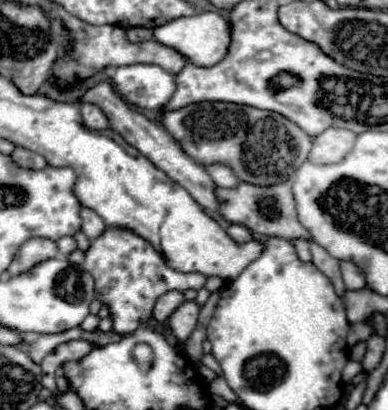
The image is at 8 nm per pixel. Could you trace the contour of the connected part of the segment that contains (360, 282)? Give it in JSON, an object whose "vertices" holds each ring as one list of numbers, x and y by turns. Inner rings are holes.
{"vertices":[[343,261,343,263,341,263,341,273,343,273,345,287,347,287,349,291,367,289,367,279,365,279,363,271,359,271,359,267,355,267,355,263]]}

